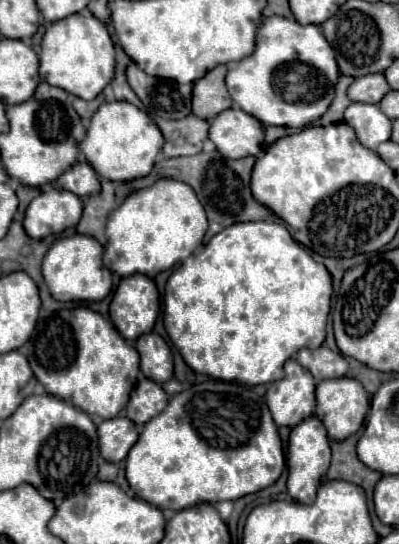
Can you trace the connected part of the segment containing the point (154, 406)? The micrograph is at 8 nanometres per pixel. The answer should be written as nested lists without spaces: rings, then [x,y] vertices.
[[[141,378],[135,390],[131,392],[131,400],[127,404],[127,418],[133,420],[137,426],[143,426],[159,412],[163,412],[167,402],[169,398],[159,384],[155,384],[153,380]]]

